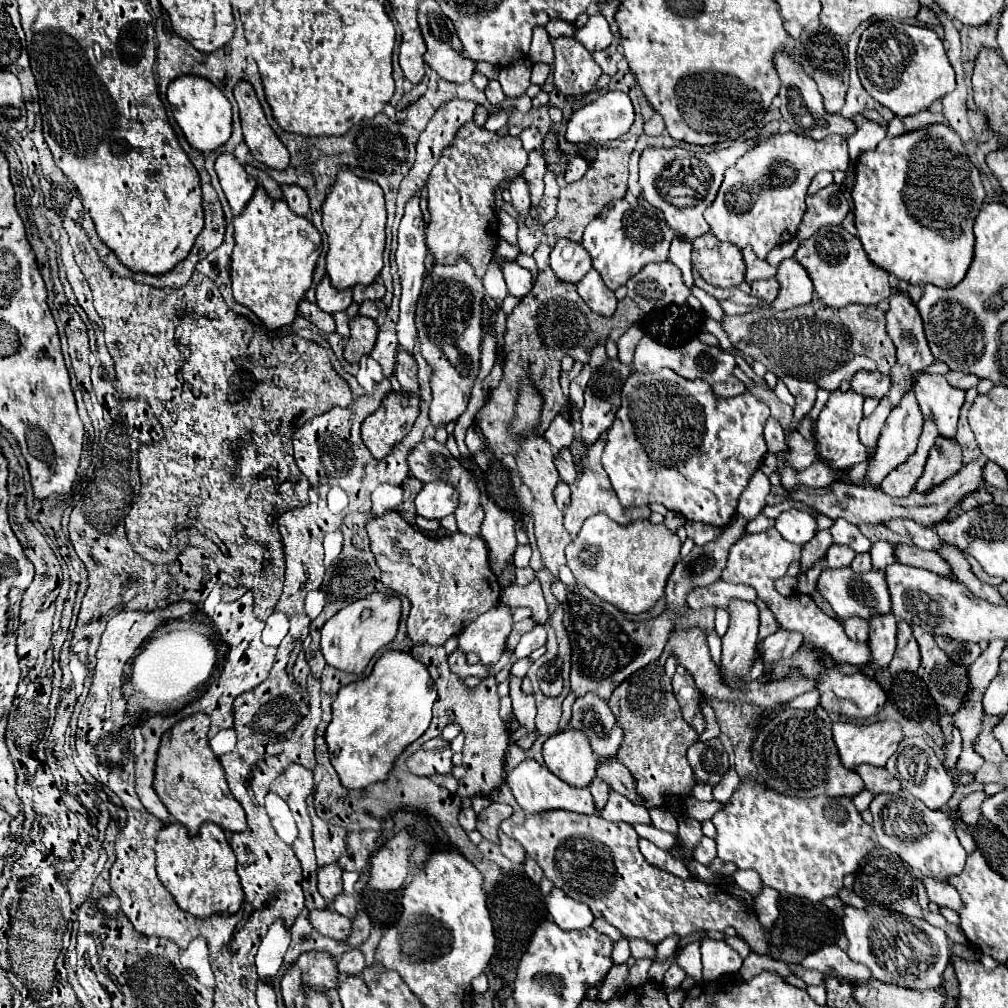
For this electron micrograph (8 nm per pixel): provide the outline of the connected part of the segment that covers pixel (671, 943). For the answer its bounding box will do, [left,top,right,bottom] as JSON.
[656,934,680,962]

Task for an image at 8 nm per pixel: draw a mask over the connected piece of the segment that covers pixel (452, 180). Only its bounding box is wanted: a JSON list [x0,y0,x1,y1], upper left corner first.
[426,122,528,278]

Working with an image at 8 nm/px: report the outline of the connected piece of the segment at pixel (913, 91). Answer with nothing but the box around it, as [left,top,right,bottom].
[858,20,956,118]

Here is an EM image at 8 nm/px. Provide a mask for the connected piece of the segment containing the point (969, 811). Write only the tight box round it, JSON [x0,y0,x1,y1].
[958,792,984,826]

